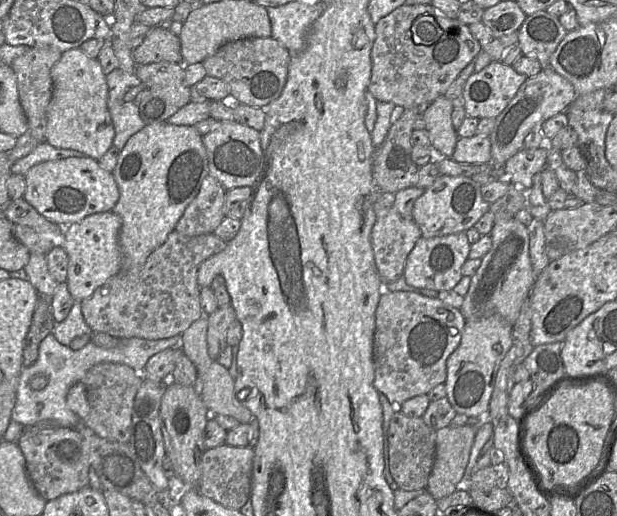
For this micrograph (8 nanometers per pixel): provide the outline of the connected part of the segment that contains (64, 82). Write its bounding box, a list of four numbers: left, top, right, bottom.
[46,48,114,160]

